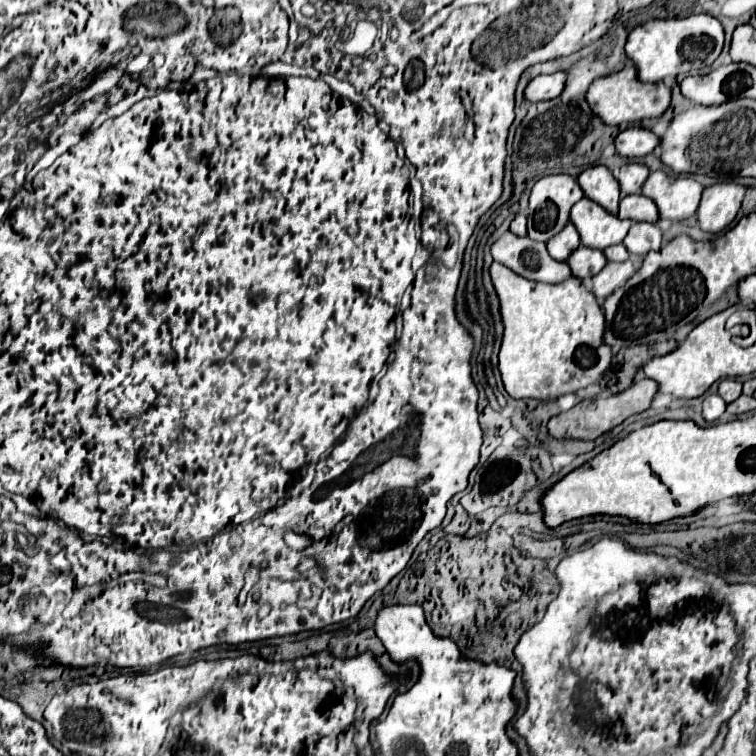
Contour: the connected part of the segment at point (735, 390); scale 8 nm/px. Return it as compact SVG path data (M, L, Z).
M723 379L719 383L719 391L717 391L725 403L733 403L739 395L741 395L741 383L735 379Z

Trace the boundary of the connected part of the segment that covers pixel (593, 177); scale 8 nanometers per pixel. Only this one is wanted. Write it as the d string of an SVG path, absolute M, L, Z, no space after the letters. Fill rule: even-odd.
M599 165L599 167L585 169L579 175L577 181L579 181L579 185L581 185L581 189L583 189L587 199L595 201L605 211L617 215L617 207L619 207L619 183L617 183L617 179L611 175L611 171L607 167Z

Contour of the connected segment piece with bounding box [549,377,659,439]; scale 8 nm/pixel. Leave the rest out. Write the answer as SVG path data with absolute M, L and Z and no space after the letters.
M637 377L637 381L629 389L625 389L617 395L611 395L607 399L585 399L579 405L575 405L571 411L555 415L549 421L549 433L557 439L567 439L567 437L571 437L571 439L597 439L599 435L621 425L627 417L647 411L651 407L651 401L653 401L657 389L659 389L659 385L653 379Z

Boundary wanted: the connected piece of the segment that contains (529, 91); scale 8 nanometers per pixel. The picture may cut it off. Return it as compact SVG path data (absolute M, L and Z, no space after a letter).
M557 71L551 75L539 75L527 85L525 97L527 97L527 101L555 99L555 97L559 97L559 93L563 93L565 81L567 81L567 71Z

